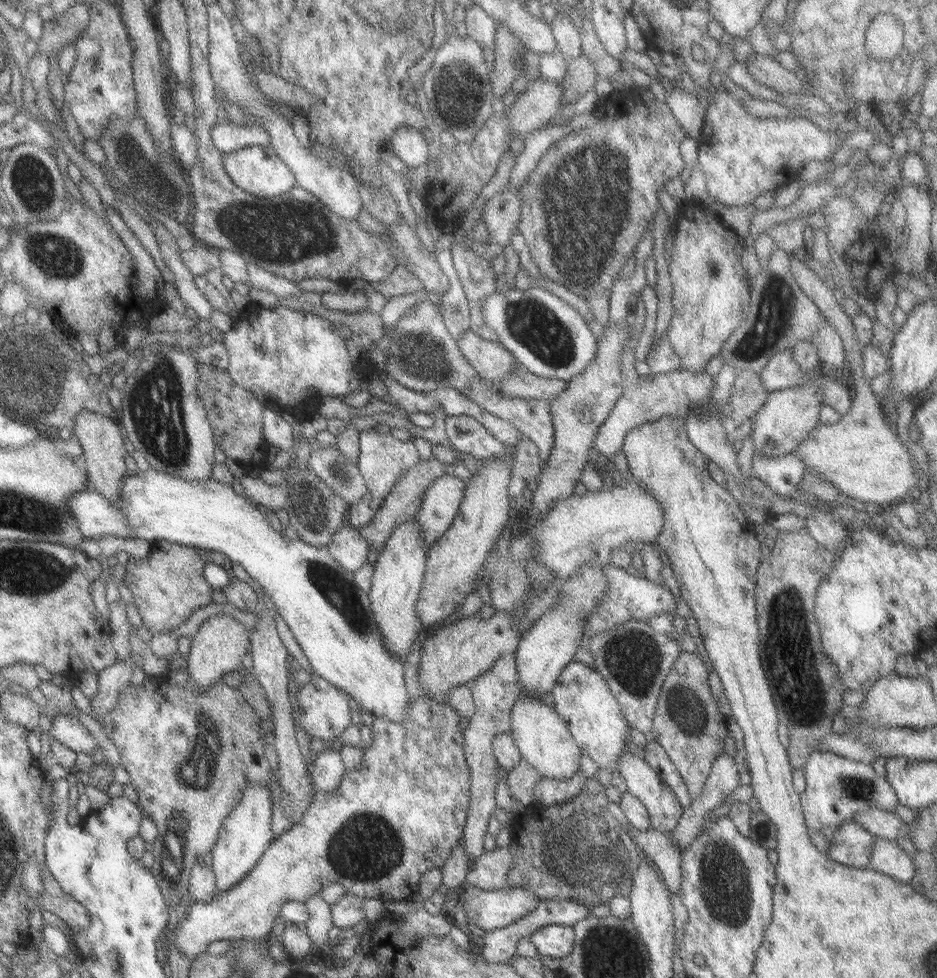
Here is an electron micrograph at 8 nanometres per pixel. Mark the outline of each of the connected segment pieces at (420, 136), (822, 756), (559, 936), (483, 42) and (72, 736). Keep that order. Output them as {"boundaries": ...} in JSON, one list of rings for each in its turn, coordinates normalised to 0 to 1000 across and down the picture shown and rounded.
{"boundaries":[[[[428,129],[417,138],[414,145],[417,147],[420,158],[427,163],[433,170],[443,174],[446,170],[454,169],[457,166],[458,150],[455,146],[454,136]]],[[[867,768],[856,785],[860,789],[860,806],[853,815],[864,853],[869,850],[885,853],[896,844],[909,839],[916,831],[931,826],[954,831],[959,822],[952,803],[933,788],[931,780],[907,777],[890,770]]],[[[586,945],[569,953],[565,960],[577,979],[600,981],[613,970],[614,951],[610,948]]],[[[502,5],[496,8],[497,20],[491,30],[497,37],[506,40],[513,49],[528,49],[528,35],[530,22],[514,8]]],[[[60,731],[54,738],[52,753],[81,771],[96,772],[105,764],[98,749],[79,731]]]]}

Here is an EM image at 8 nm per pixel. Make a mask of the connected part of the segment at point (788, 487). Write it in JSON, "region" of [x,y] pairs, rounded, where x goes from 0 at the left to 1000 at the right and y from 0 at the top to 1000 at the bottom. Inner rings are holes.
{"region":[[[846,462],[828,468],[804,465],[801,475],[801,487],[821,497],[830,506],[830,511],[838,513],[848,506],[860,483],[858,472]]]}

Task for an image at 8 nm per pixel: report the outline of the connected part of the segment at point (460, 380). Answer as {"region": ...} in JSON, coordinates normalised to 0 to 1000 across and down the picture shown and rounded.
{"region":[[[457,305],[453,309],[446,311],[442,310],[441,318],[433,320],[430,325],[427,324],[422,331],[418,338],[418,346],[416,346],[416,352],[412,354],[412,361],[416,360],[416,367],[412,367],[412,380],[424,393],[429,396],[435,397],[443,401],[454,401],[463,398],[485,398],[489,402],[496,404],[497,407],[502,407],[506,413],[512,415],[517,421],[529,425],[546,434],[549,438],[552,438],[555,443],[559,443],[571,455],[575,462],[577,478],[581,479],[582,472],[587,466],[588,460],[591,456],[592,440],[589,436],[589,425],[587,425],[587,408],[581,409],[557,409],[555,407],[540,408],[536,406],[534,399],[529,398],[528,393],[519,391],[506,379],[506,376],[502,373],[502,370],[495,367],[491,355],[488,350],[479,342],[474,332],[472,322],[467,318],[467,314],[460,310]]]}

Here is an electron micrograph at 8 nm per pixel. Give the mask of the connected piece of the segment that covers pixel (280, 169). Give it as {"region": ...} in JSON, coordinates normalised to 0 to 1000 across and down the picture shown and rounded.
{"region":[[[269,149],[257,153],[238,156],[238,169],[241,178],[254,192],[275,202],[290,202],[305,198],[316,189],[312,175],[299,164],[288,150]]]}

